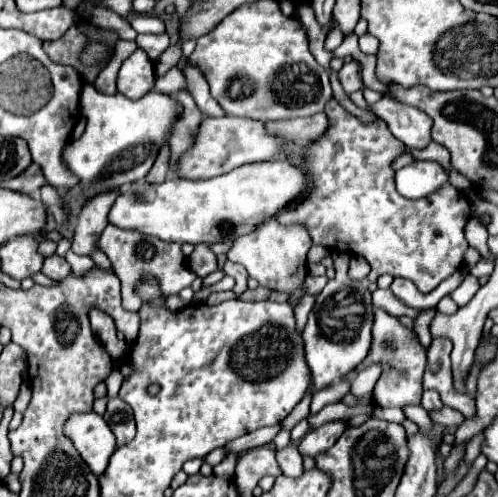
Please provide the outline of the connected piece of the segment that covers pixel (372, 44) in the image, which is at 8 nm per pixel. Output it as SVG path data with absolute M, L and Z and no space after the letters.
M372 35L360 37L360 51L366 55L376 55L378 53L378 41Z

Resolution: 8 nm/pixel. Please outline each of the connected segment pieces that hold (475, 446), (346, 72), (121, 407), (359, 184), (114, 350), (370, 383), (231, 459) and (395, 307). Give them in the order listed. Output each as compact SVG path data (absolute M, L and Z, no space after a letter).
M478 433L476 437L472 437L468 441L468 449L466 449L466 455L464 455L466 465L472 465L472 461L480 455L480 437L482 437L482 433Z
M354 61L344 63L344 67L338 71L338 79L340 79L340 83L348 95L362 87L362 81L358 77L358 65Z
M112 397L108 399L108 407L104 413L106 423L110 425L110 429L116 435L118 447L126 445L132 441L132 437L136 435L136 427L134 427L134 415L128 403L124 403L120 397Z
M330 99L326 105L328 127L326 131L306 147L304 163L306 175L312 179L312 191L294 207L286 207L276 215L278 223L306 225L314 243L324 245L332 251L342 251L348 255L362 255L372 267L368 279L378 279L382 273L390 273L392 277L410 279L420 293L430 293L436 289L446 277L450 277L460 265L463 265L464 251L468 243L464 239L464 225L470 217L470 203L462 197L462 193L444 185L440 191L426 199L404 199L394 185L394 169L392 161L402 155L402 143L390 133L384 121L362 123L358 117L348 113L336 99Z
M90 309L88 311L88 319L90 319L90 325L92 325L92 331L96 333L96 337L100 339L100 343L108 349L108 353L112 357L122 357L128 349L128 343L126 341L120 341L116 337L116 325L112 321L112 317L108 313L104 313L102 309Z
M380 365L364 367L362 371L358 371L358 377L352 381L352 393L354 393L356 397L368 395L368 393L374 389L374 385L376 385L376 381L378 381L380 373L382 373Z
M231 453L220 465L214 467L214 475L216 477L224 477L224 479L232 479L234 473L236 473L236 461L237 455Z
M389 288L375 290L372 294L372 302L376 307L395 317L404 315L415 319L420 313L420 310L411 308L394 297Z

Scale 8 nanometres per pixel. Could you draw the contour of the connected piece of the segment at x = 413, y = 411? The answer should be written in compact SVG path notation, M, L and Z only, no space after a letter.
M408 405L406 409L402 409L404 411L404 415L410 419L410 421L414 421L418 427L420 427L420 431L422 433L426 433L428 429L430 429L430 417L428 417L428 413L420 407L420 405Z

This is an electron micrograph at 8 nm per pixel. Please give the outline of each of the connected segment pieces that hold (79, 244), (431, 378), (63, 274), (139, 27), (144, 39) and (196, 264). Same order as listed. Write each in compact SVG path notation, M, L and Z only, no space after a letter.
M104 193L102 197L94 197L92 201L88 201L88 205L84 205L72 237L72 251L76 255L90 257L94 251L98 251L100 231L104 231L104 227L108 225L106 217L114 199L116 193Z
M438 337L432 341L428 349L428 365L422 377L422 387L434 389L440 393L440 399L446 407L458 409L464 417L470 417L474 413L474 399L470 395L458 395L454 391L454 379L450 369L450 351L452 343L444 337Z
M52 255L48 259L44 259L44 267L42 267L42 273L54 281L62 281L70 275L70 265L64 257L58 257L58 255Z
M134 17L130 25L132 29L136 29L136 33L162 33L164 31L164 21L158 17Z
M162 33L162 35L138 35L136 43L140 49L144 49L148 53L150 61L156 61L164 53L164 49L168 47L168 35L166 33Z
M196 245L190 255L190 267L198 277L206 277L216 271L216 255L208 249L208 245Z

